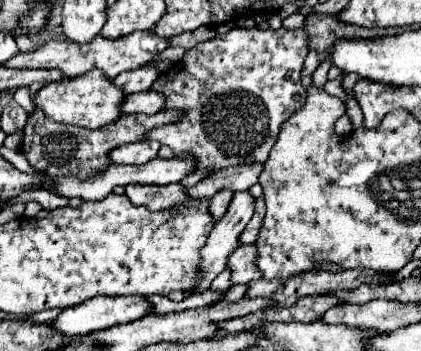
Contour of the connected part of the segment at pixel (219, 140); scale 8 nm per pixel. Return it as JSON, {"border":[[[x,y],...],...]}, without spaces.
{"border":[[[232,29],[222,37],[214,37],[208,43],[198,43],[194,49],[186,51],[184,59],[180,61],[180,69],[170,69],[162,73],[162,83],[156,83],[160,93],[166,97],[164,111],[176,109],[180,111],[180,121],[154,127],[148,131],[148,139],[156,139],[162,145],[168,145],[178,159],[192,157],[194,171],[212,169],[206,177],[214,175],[220,169],[230,165],[246,163],[266,163],[272,145],[276,143],[278,125],[300,111],[306,103],[306,89],[300,83],[300,71],[304,59],[308,55],[308,41],[302,29]]]}

